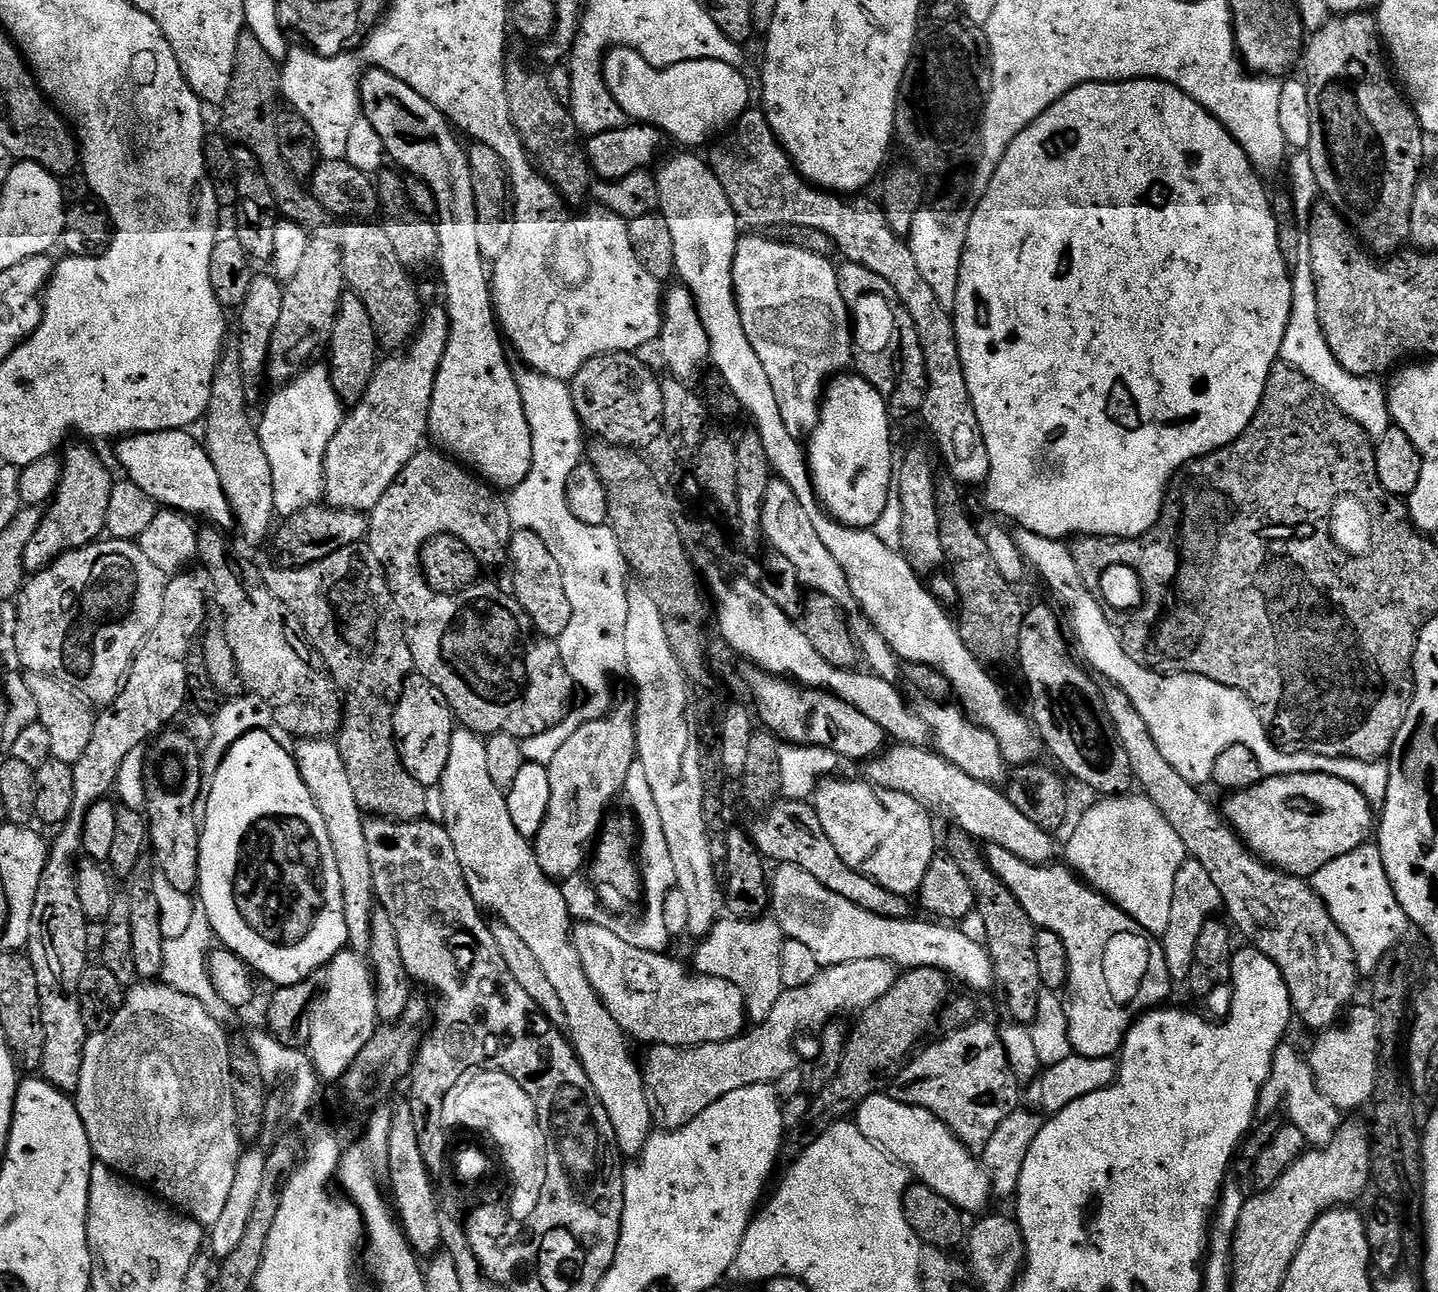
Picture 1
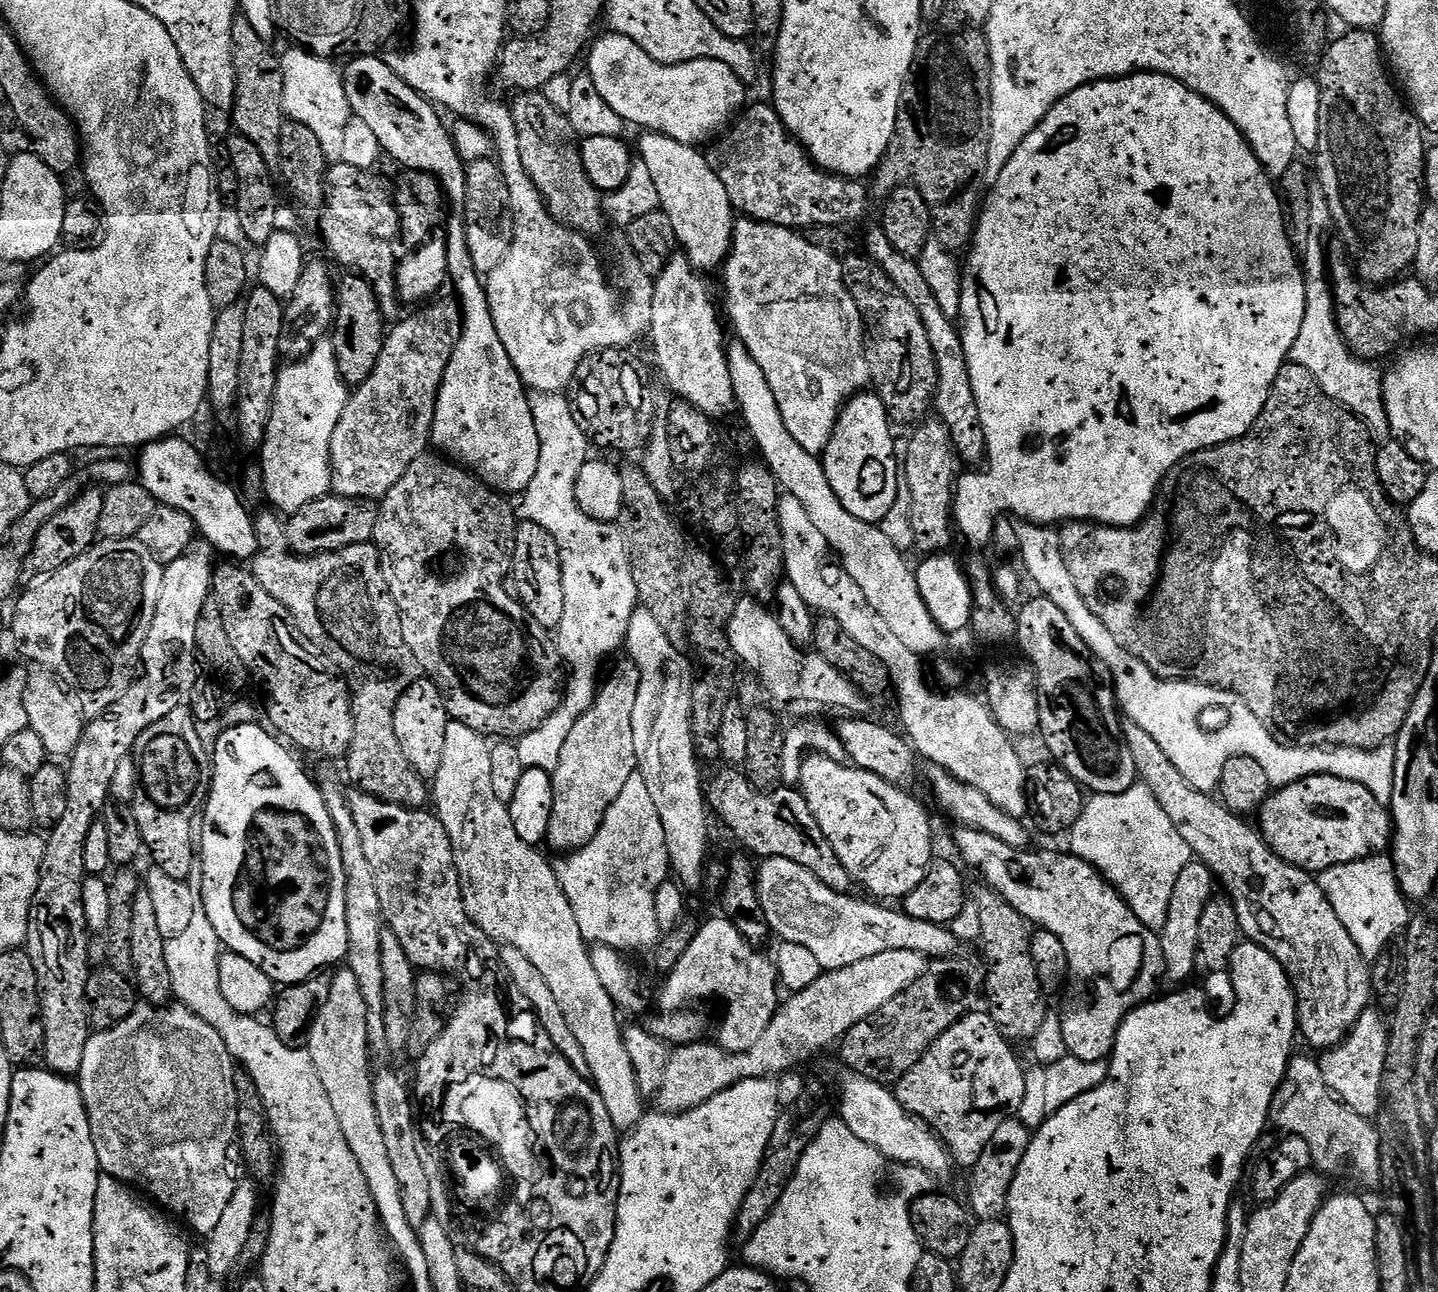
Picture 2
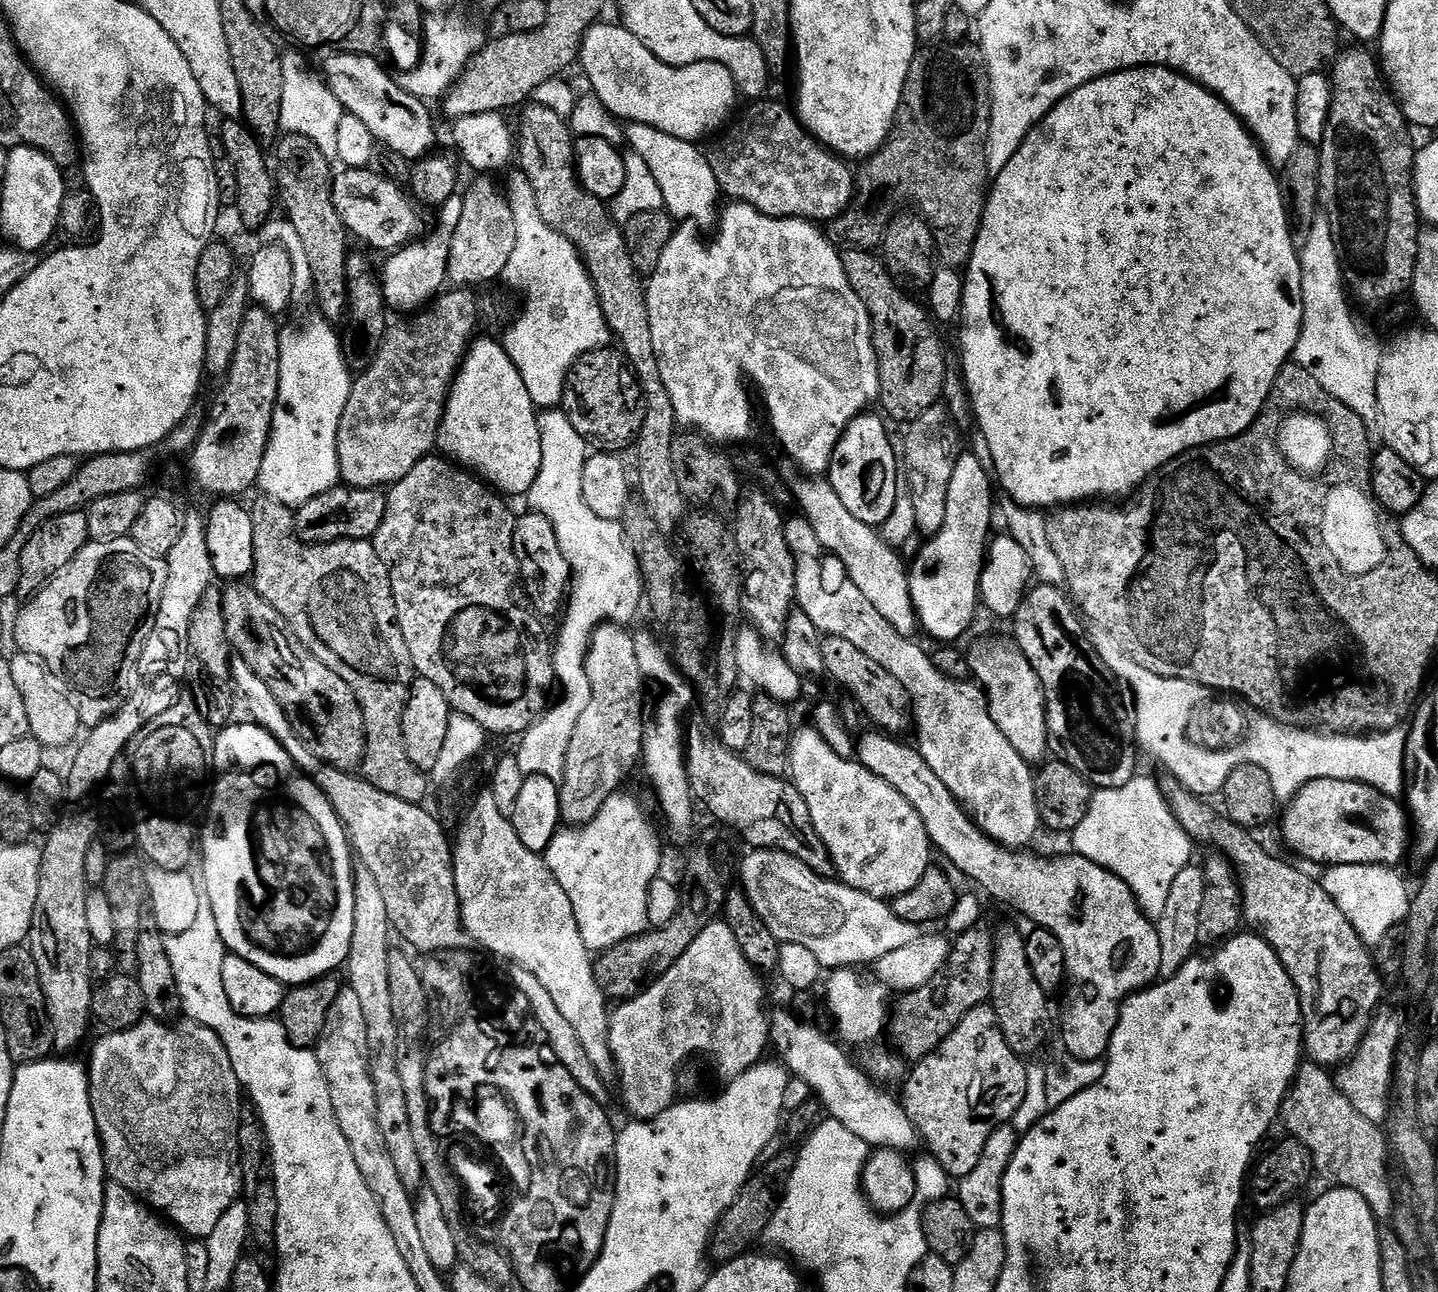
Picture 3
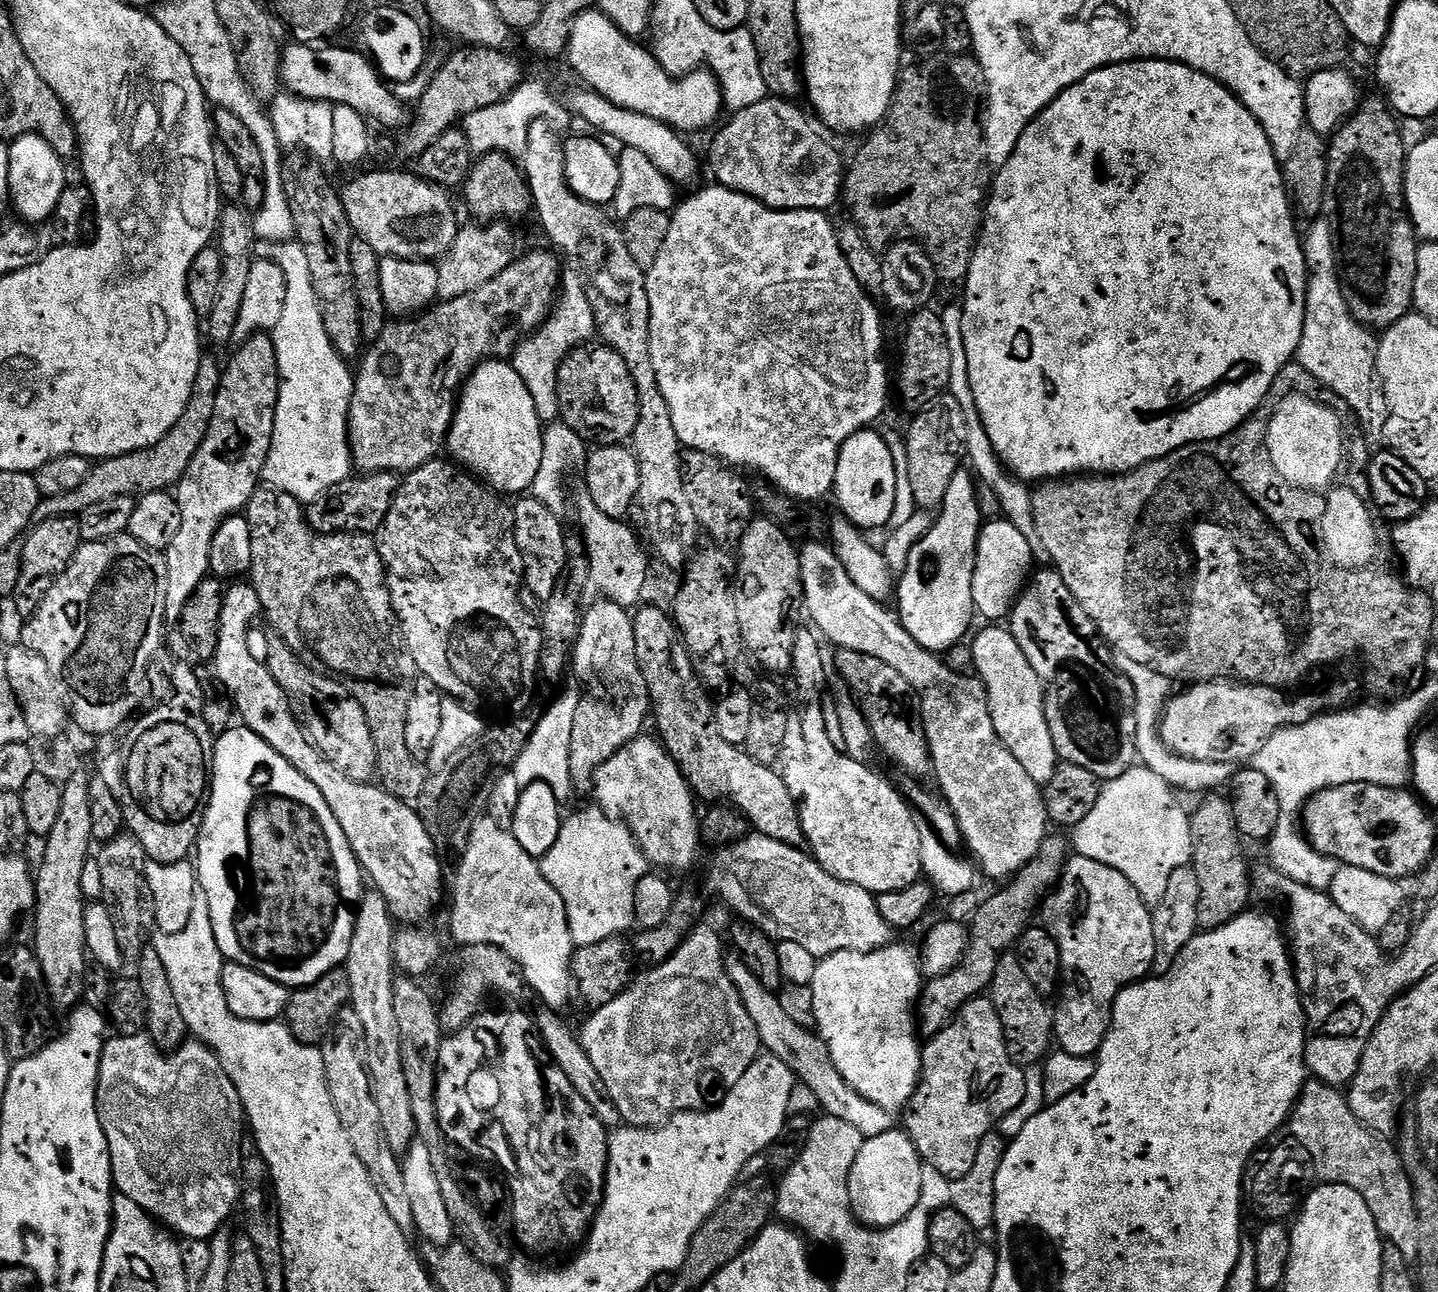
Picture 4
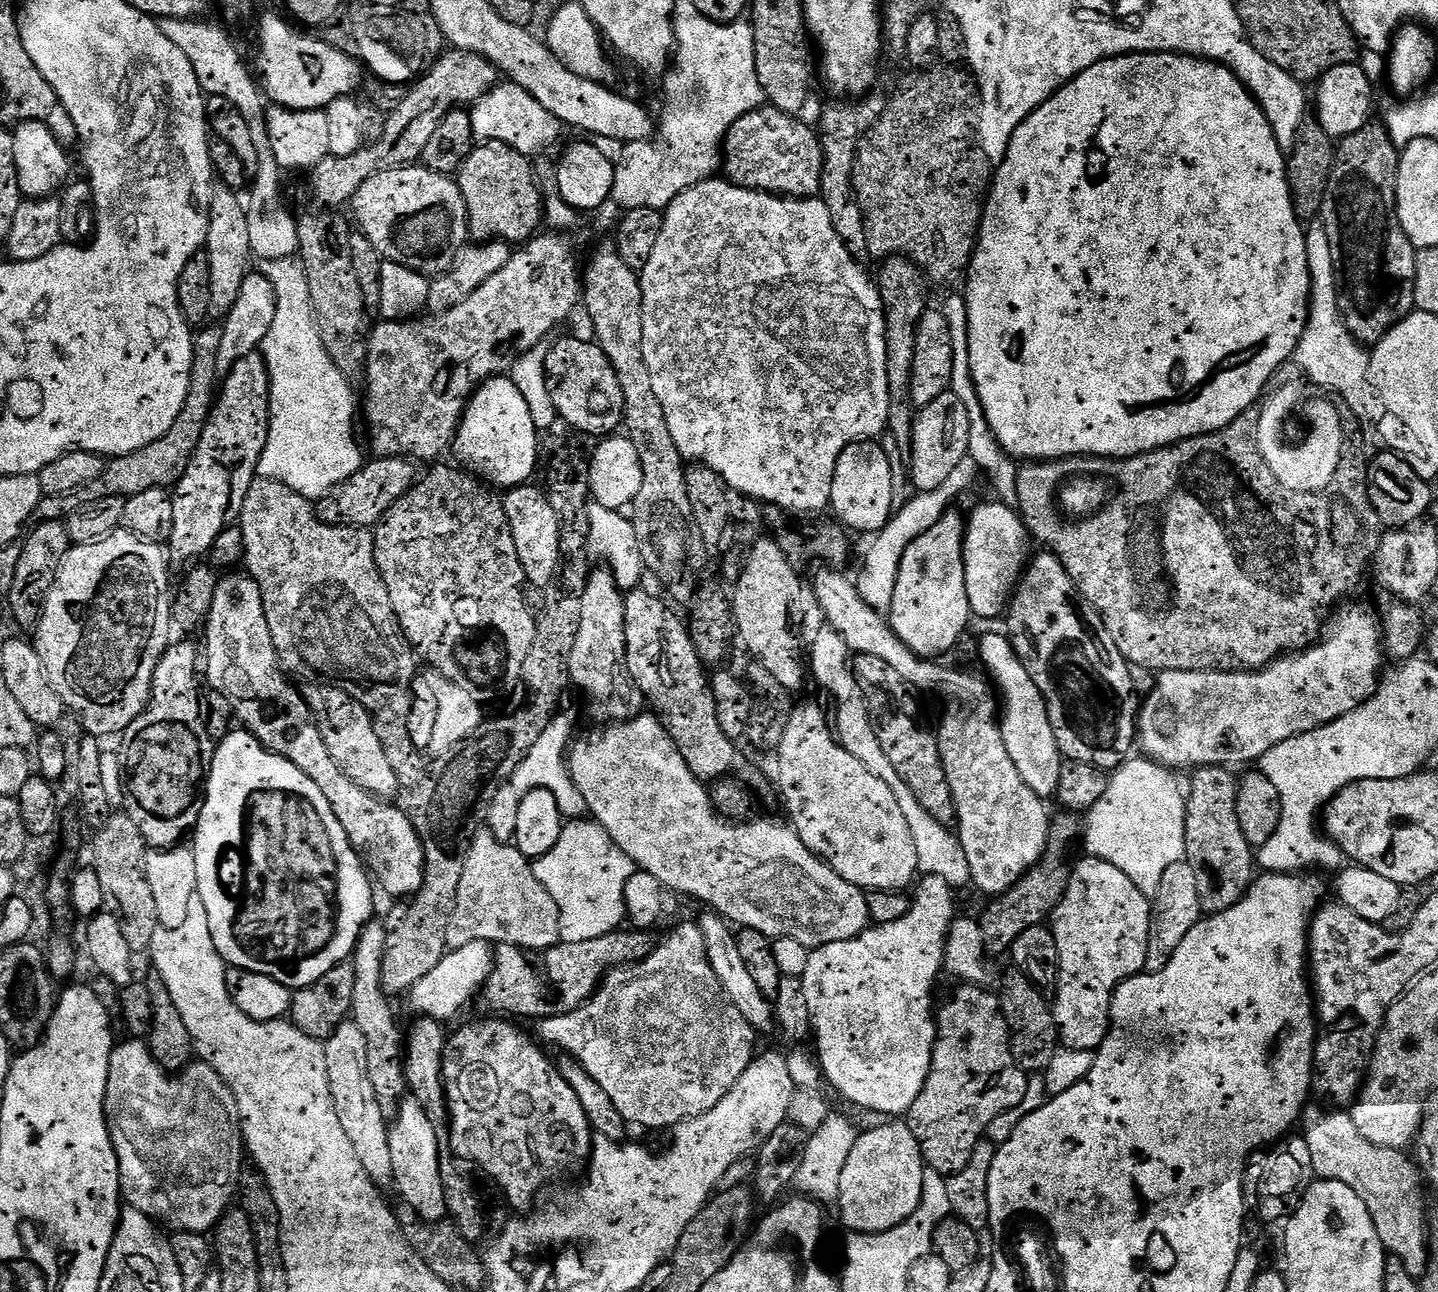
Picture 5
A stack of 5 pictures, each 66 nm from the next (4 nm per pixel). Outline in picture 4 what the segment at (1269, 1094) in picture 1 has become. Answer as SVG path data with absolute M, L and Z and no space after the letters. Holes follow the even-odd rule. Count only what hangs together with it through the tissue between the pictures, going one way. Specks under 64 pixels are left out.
M1315 1078L1305 1081L1288 1119L1289 1130L1289 1135L1309 1151L1313 1175L1321 1183L1350 1186L1352 1190L1357 1190L1370 1207L1381 1237L1387 1243L1398 1246L1404 1257L1409 1260L1417 1259L1417 1210L1414 1206L1413 1186L1404 1171L1397 1145L1393 1141L1388 1142L1387 1137L1369 1131L1350 1110L1347 1097L1339 1089Z

